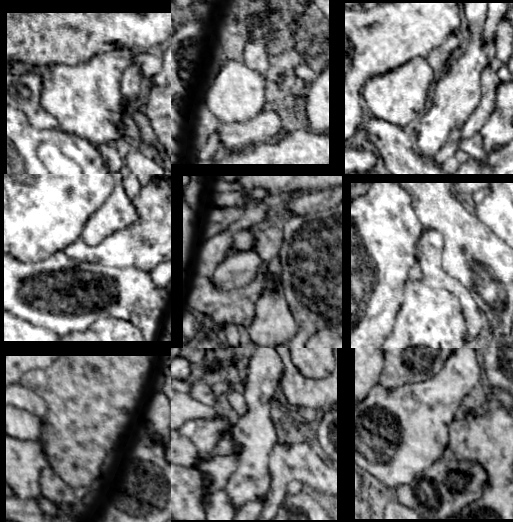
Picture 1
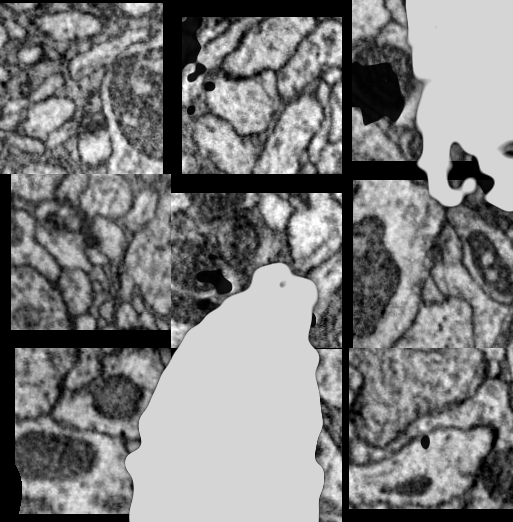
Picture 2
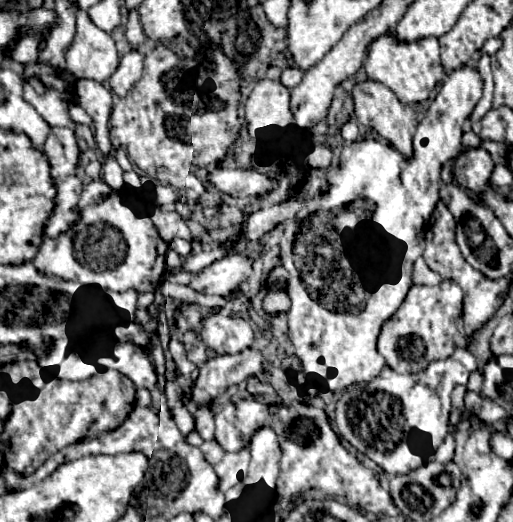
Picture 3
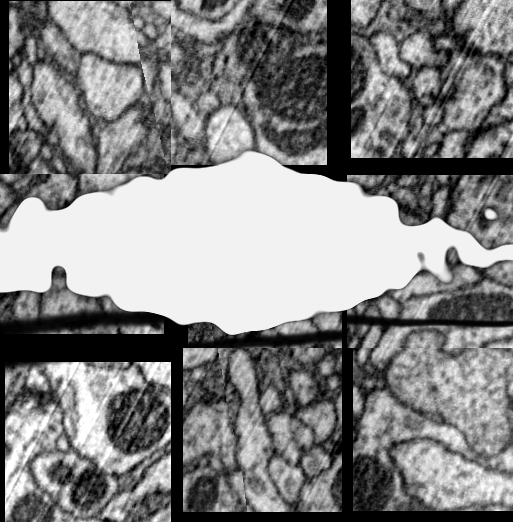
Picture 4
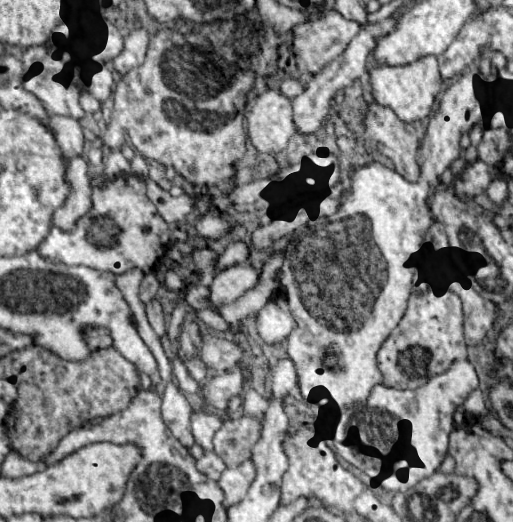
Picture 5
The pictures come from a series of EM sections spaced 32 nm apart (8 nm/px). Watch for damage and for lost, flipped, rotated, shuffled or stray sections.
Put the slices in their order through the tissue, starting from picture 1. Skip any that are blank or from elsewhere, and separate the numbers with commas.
1, 4, 5, 2, 3

